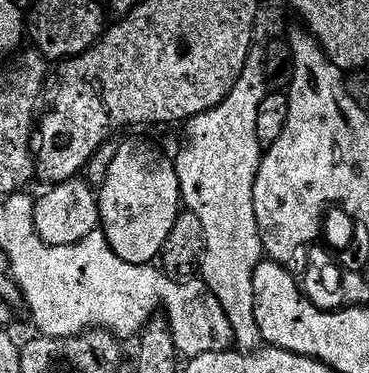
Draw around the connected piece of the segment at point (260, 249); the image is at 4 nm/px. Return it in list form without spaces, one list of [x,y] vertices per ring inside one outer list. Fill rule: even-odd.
[[[254,49],[249,53],[244,71],[238,77],[232,92],[214,109],[187,120],[188,144],[181,149],[180,156],[175,156],[174,159],[183,206],[196,214],[198,221],[202,221],[204,230],[204,261],[200,265],[199,274],[204,284],[214,293],[214,297],[218,297],[230,321],[235,346],[247,352],[257,350],[262,343],[258,317],[254,317],[254,269],[258,269],[265,254],[258,221],[254,217],[254,181],[260,172],[262,158],[258,109],[269,94],[270,88],[264,76],[264,51]]]

